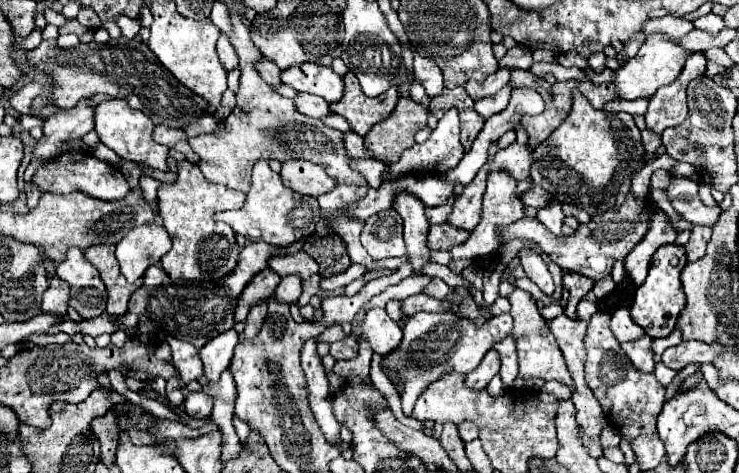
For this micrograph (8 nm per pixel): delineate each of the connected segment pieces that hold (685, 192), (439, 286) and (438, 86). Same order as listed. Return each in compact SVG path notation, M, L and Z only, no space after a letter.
M674 178L670 182L670 186L666 188L668 200L672 202L672 208L686 218L692 224L708 224L714 226L718 214L720 214L720 206L708 208L700 202L698 198L698 184L696 182L688 182L686 178Z
M432 278L432 282L430 282L422 292L428 294L428 296L446 296L450 290L452 290L452 288L450 288L444 280L440 280L440 278Z
M414 54L414 80L420 82L428 94L440 94L444 88L440 68L420 54Z

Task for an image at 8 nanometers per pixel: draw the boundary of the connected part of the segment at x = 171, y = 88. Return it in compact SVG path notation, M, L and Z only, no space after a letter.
M122 36L106 44L78 44L72 52L58 48L56 40L42 40L42 44L30 50L26 56L36 68L44 68L44 72L52 76L52 100L58 108L74 108L82 98L92 94L108 94L112 98L128 100L132 108L144 110L154 124L180 128L188 136L214 132L218 126L216 114L206 112L208 104L204 98L180 84L138 38L126 40Z

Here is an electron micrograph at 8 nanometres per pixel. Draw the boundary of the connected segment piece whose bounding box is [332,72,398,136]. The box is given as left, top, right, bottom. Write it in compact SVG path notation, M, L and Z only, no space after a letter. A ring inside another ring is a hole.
M352 72L344 76L344 84L344 96L336 104L332 104L332 112L344 116L350 122L352 132L356 134L364 136L370 130L370 126L388 118L398 102L398 86L390 86L384 94L368 98Z

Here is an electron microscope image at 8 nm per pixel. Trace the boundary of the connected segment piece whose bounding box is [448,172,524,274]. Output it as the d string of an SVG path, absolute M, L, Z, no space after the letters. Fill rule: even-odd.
M490 174L488 176L488 188L484 192L484 204L482 204L482 220L480 224L472 230L470 238L458 246L454 246L450 250L450 264L448 268L454 272L454 274L460 274L466 266L470 266L478 256L484 256L484 254L492 254L492 250L496 250L498 246L498 230L502 230L506 224L512 224L520 218L524 218L524 204L520 202L520 198L516 196L516 182L512 182L512 178L508 178L508 174Z

